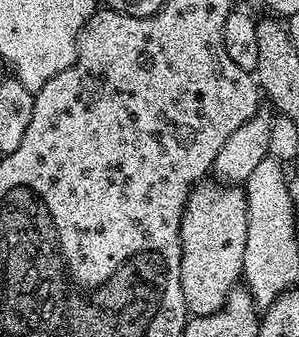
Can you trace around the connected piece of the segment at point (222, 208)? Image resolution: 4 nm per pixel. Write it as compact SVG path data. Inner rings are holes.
M202 181L194 187L181 218L181 288L186 312L190 316L215 313L227 301L233 288L242 282L243 249L247 249L247 197L241 185Z

